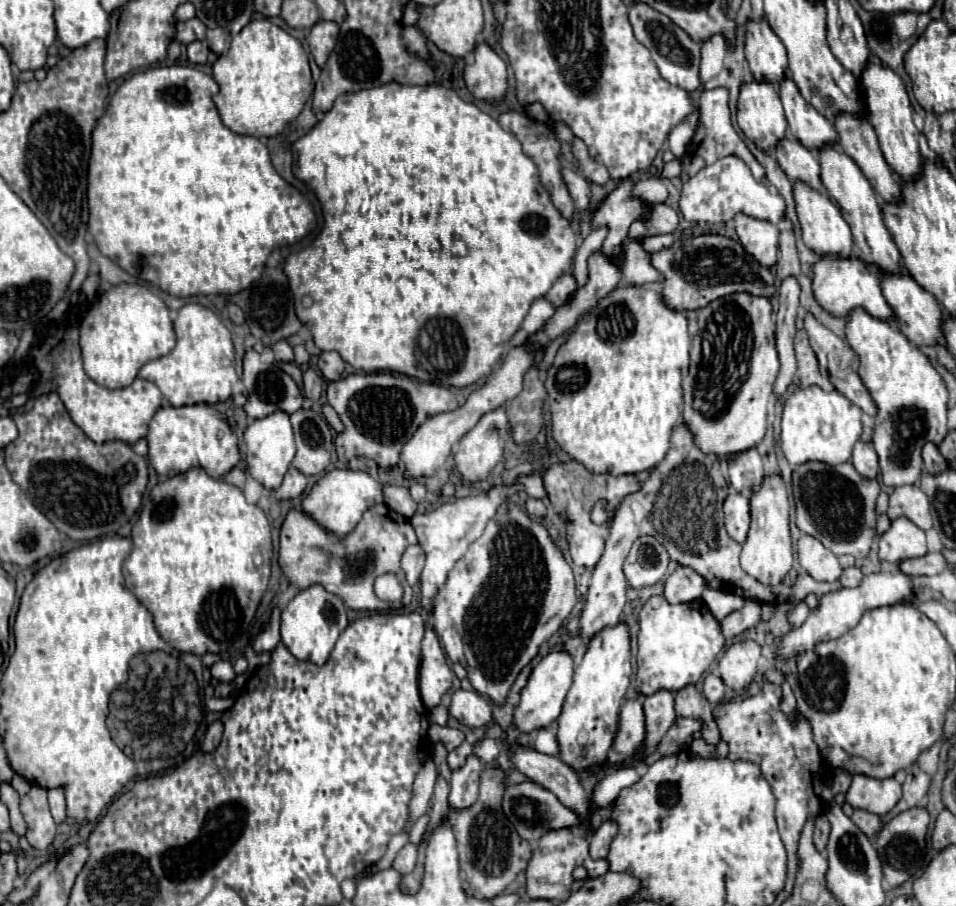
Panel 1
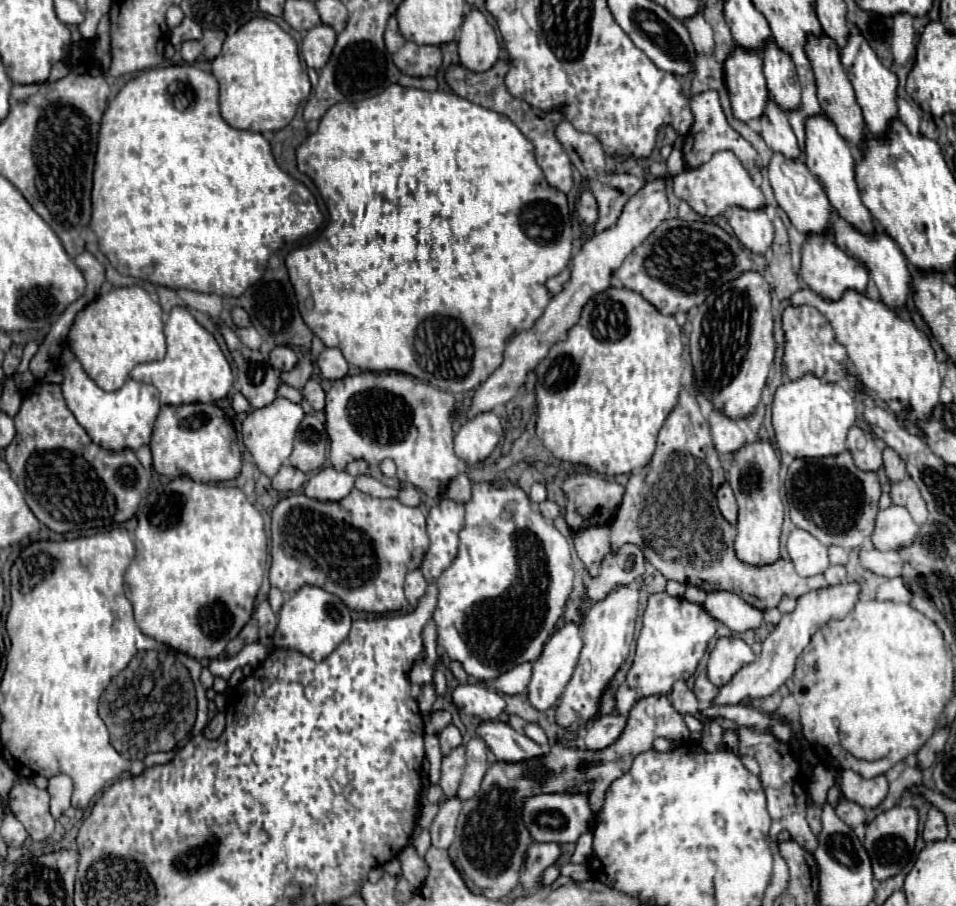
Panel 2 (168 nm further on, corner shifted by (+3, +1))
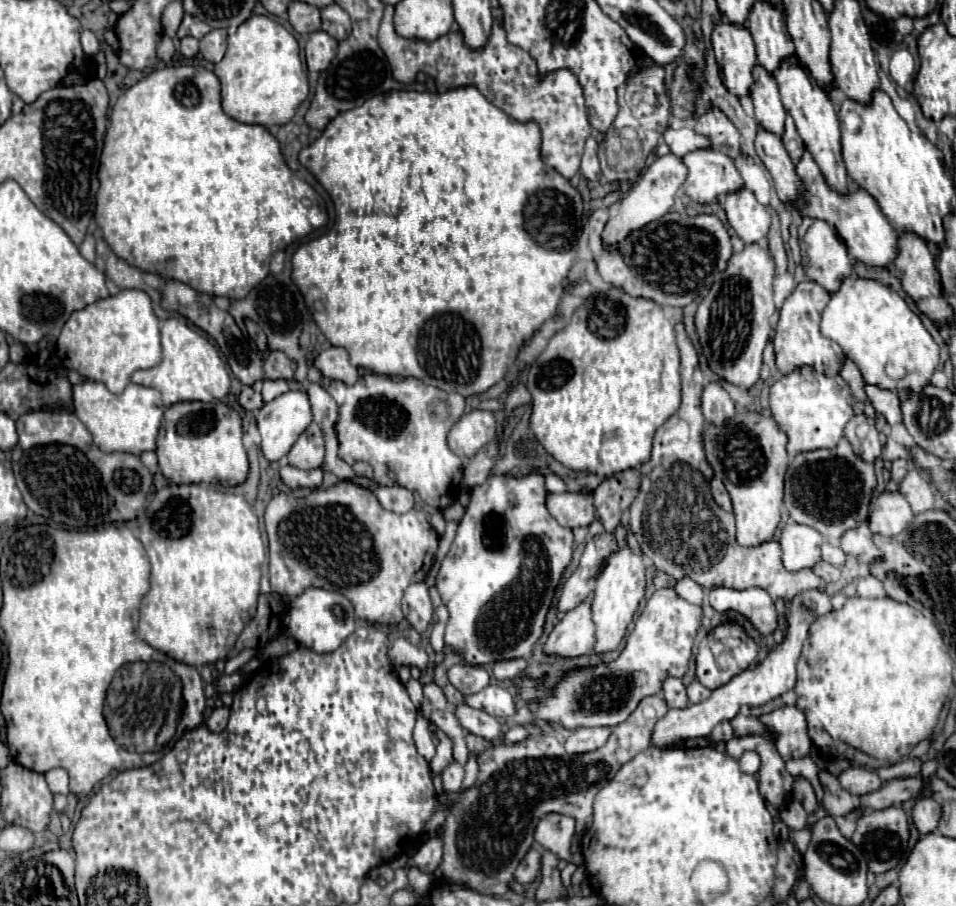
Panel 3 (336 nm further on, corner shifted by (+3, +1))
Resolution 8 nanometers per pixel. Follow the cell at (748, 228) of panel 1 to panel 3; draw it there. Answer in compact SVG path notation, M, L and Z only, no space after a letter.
M748 188L728 194L724 210L730 226L746 244L756 244L758 240L768 236L770 214Z

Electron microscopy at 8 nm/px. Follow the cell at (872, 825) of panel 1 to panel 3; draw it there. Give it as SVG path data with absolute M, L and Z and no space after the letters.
M826 770L820 772L820 780L824 784L826 796L824 796L824 808L830 816L840 818L840 816L848 816L850 812L856 810L854 798L840 786L838 778L834 778L832 774L828 774Z

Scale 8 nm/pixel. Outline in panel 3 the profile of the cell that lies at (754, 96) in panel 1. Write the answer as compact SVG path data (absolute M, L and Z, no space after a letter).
M718 22L712 32L712 46L730 94L736 98L750 96L756 66L756 46L750 32L744 26Z

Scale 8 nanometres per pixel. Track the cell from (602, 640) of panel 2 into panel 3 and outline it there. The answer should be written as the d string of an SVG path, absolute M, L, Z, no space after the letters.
M620 548L604 562L604 568L596 578L596 590L592 596L592 620L596 626L594 654L616 650L622 644L628 626L644 598L644 588L646 588L644 570L646 566L642 554L636 548Z

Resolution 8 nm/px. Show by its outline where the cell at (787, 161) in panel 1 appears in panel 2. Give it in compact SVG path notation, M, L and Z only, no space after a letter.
M770 98L764 114L760 116L760 134L764 142L774 150L786 154L786 158L800 158L796 136L788 124L786 112Z

